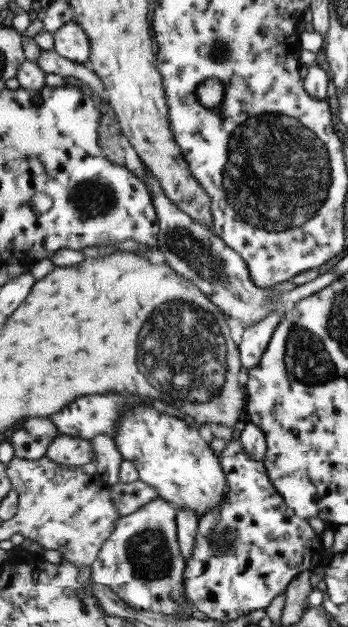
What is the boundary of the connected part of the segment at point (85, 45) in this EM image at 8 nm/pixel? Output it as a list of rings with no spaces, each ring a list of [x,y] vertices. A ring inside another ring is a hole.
[[[71,21],[65,24],[53,36],[53,50],[57,51],[61,56],[77,64],[83,64],[90,60],[90,38],[78,22]]]

